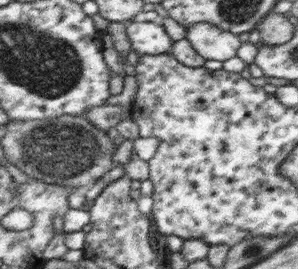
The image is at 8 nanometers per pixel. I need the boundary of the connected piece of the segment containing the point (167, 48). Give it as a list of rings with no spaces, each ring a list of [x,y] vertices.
[[[142,18],[131,22],[128,27],[128,34],[131,39],[131,48],[140,55],[158,55],[171,52],[174,41],[165,32],[165,26],[160,22],[145,22]]]

